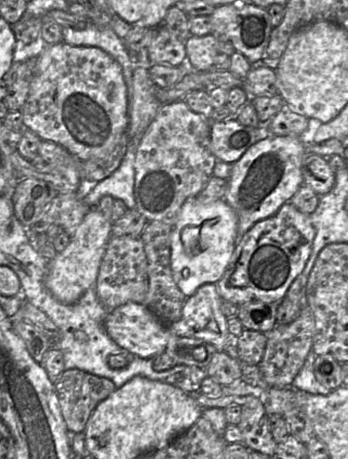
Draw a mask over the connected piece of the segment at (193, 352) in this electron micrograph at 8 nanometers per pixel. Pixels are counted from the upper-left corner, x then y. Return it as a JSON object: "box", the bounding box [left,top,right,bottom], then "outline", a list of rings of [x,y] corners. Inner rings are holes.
{"box":[153,334,216,372],"outline":[[[172,334],[165,351],[155,358],[153,368],[161,372],[177,365],[187,365],[207,370],[216,352],[212,344],[203,340]]]}

